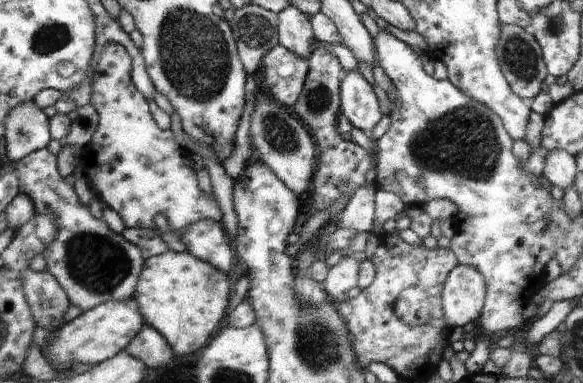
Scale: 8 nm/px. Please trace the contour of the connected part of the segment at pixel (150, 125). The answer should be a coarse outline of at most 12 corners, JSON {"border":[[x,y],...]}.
{"border":[[96,60],[84,178],[126,228],[222,220],[187,150],[131,82]]}

